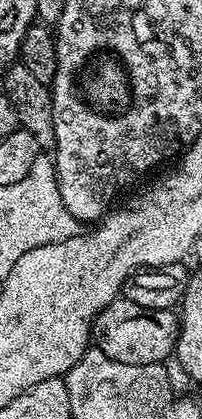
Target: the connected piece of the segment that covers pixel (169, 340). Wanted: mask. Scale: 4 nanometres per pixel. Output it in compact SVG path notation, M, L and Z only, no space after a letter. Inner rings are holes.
M124 298L112 300L93 320L91 329L92 343L108 358L116 362L130 363L132 366L144 366L147 363L168 361L176 353L177 336L181 333L181 321L172 308L147 310L135 306L135 302Z

